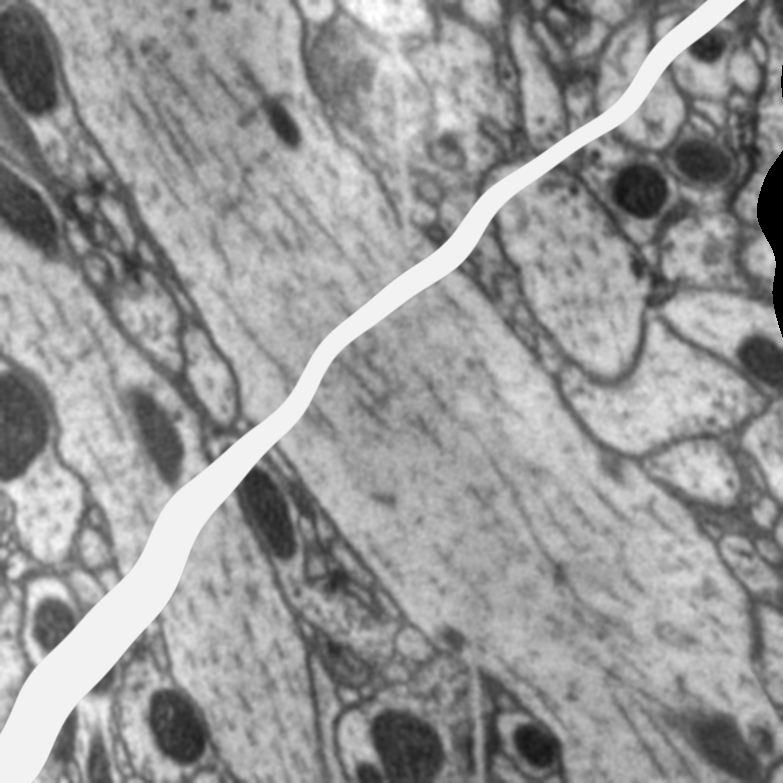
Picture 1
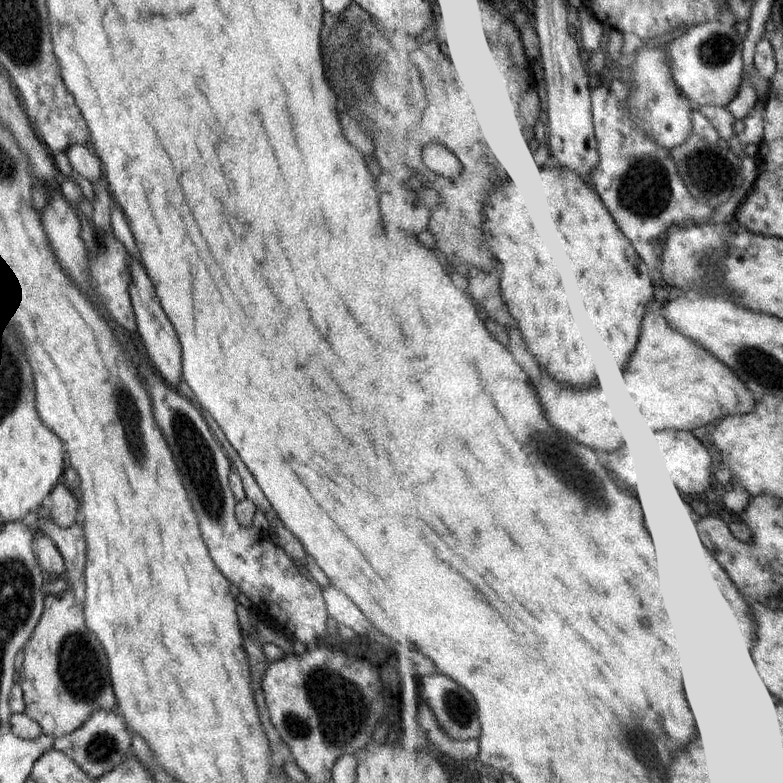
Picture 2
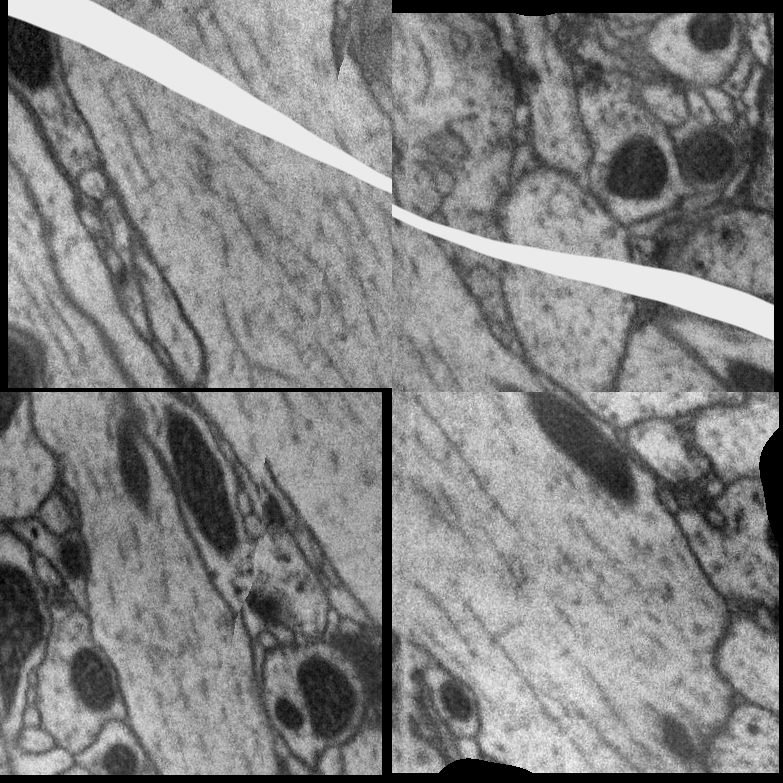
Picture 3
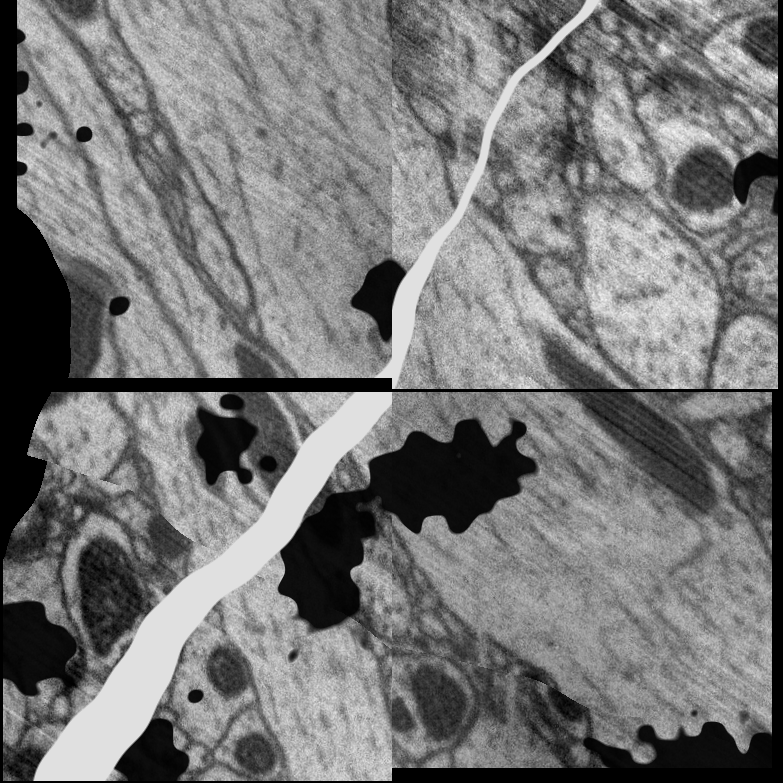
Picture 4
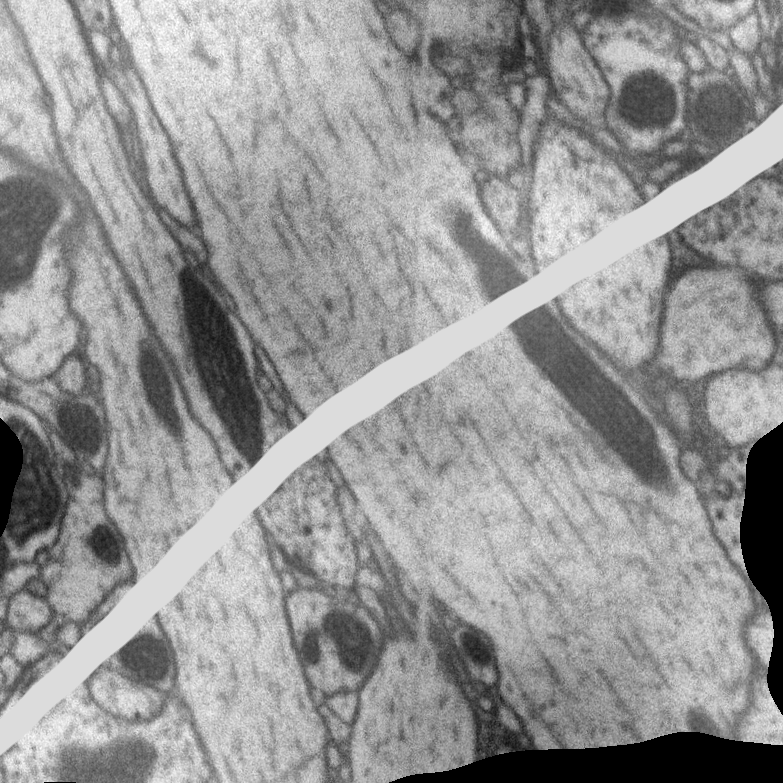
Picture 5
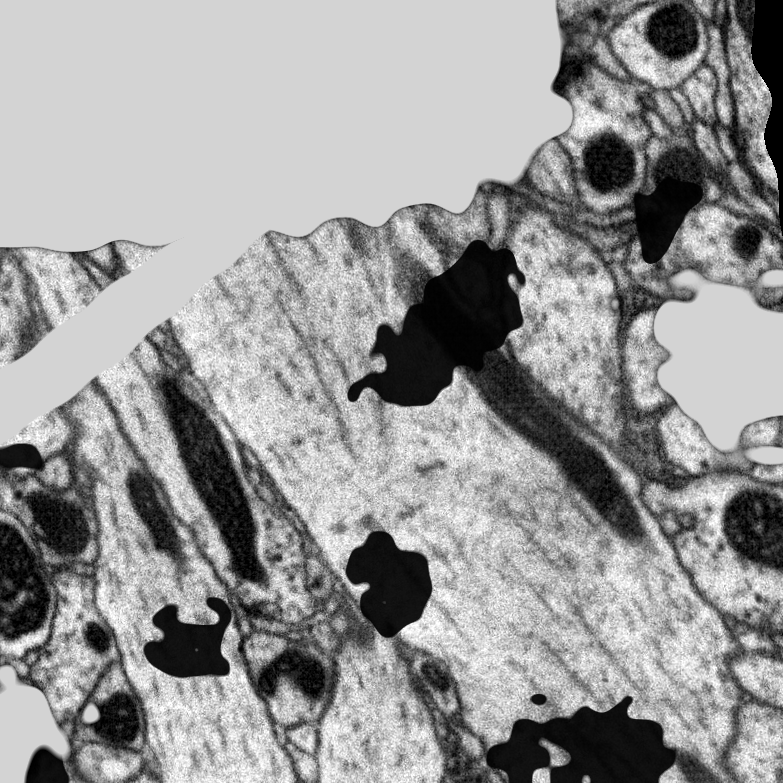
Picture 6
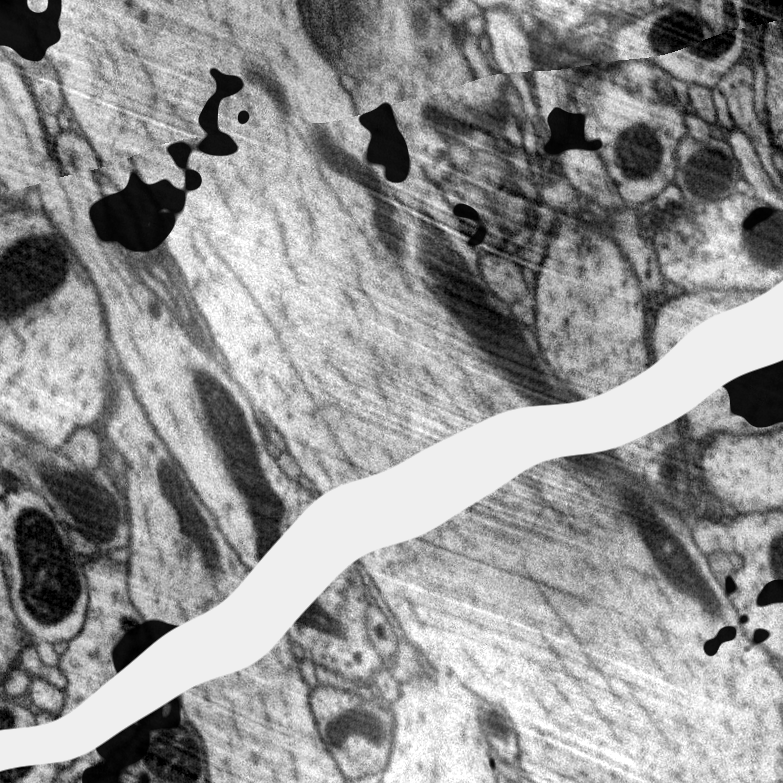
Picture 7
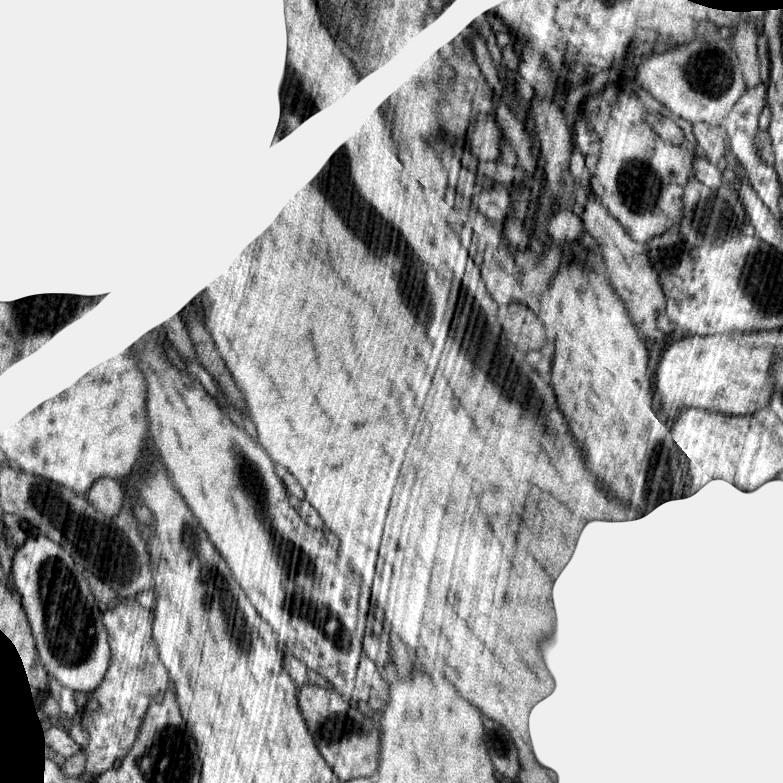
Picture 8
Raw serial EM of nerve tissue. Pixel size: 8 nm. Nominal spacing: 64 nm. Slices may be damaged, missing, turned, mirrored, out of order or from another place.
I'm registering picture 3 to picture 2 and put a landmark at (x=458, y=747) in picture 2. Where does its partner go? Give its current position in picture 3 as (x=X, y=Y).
(x=454, y=740)

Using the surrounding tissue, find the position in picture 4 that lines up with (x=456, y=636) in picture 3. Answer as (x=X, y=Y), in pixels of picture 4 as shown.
(x=533, y=627)

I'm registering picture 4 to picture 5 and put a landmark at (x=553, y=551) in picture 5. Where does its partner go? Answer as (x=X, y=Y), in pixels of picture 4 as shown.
(x=607, y=586)

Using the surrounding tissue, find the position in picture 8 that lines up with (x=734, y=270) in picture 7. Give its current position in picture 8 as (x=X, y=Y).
(x=740, y=312)

